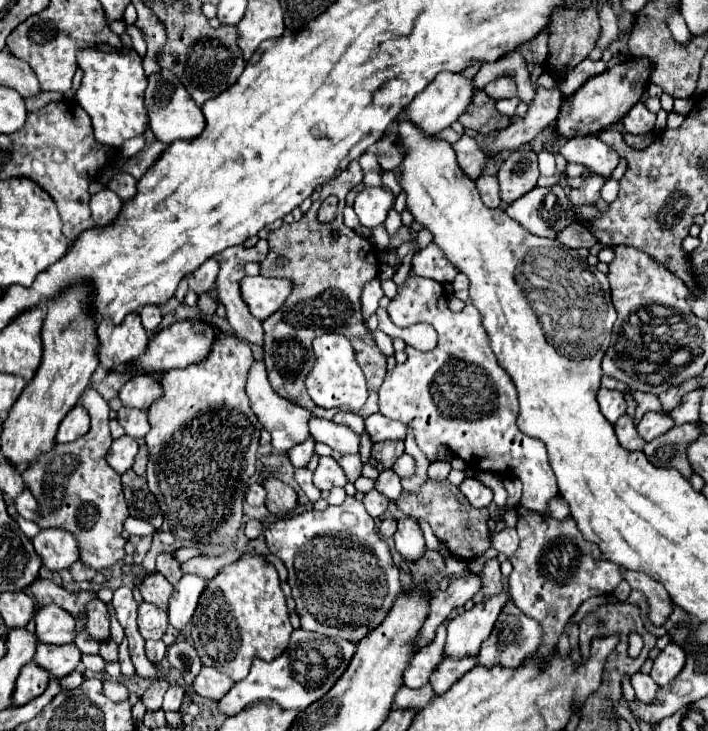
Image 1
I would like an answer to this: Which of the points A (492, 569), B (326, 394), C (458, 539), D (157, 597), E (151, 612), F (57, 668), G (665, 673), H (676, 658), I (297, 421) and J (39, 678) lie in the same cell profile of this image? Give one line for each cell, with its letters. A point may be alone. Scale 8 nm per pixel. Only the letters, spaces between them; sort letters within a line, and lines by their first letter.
A
B
C
D
E
F
G H
I
J

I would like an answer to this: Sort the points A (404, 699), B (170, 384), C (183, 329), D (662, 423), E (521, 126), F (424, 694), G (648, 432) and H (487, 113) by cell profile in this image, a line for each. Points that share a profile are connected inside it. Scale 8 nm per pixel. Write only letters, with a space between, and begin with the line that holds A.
A F
B
C
D G
E
H

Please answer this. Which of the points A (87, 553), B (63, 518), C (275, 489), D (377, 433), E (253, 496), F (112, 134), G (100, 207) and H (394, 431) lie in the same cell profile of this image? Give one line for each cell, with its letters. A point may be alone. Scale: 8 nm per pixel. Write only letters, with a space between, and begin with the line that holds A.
A B
C
D H
E
F
G

